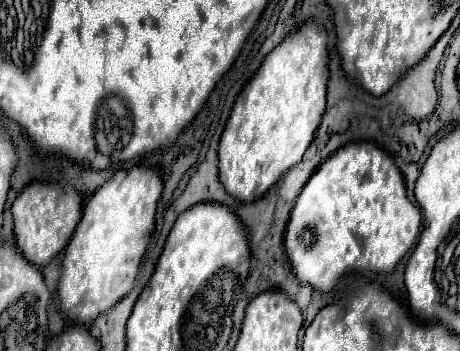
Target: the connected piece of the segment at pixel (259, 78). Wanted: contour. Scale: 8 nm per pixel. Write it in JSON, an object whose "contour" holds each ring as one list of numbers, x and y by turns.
{"contour":[[305,21,293,33,289,33,261,63,251,81,241,89,231,109,229,121,223,129,219,141,219,179,231,197,241,197,239,201,251,203,263,197,269,187,273,187,281,175,285,175,293,165,297,165,311,145,317,127,321,125,321,115,325,113,325,95,329,81,329,55,327,55,327,31,315,21]]}

